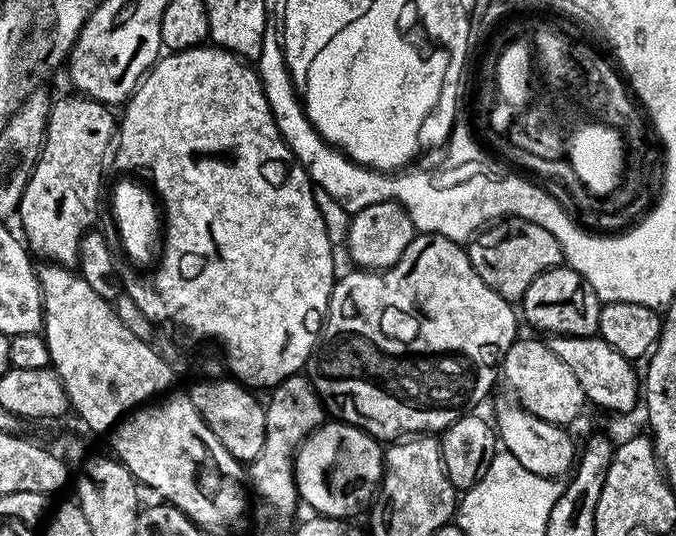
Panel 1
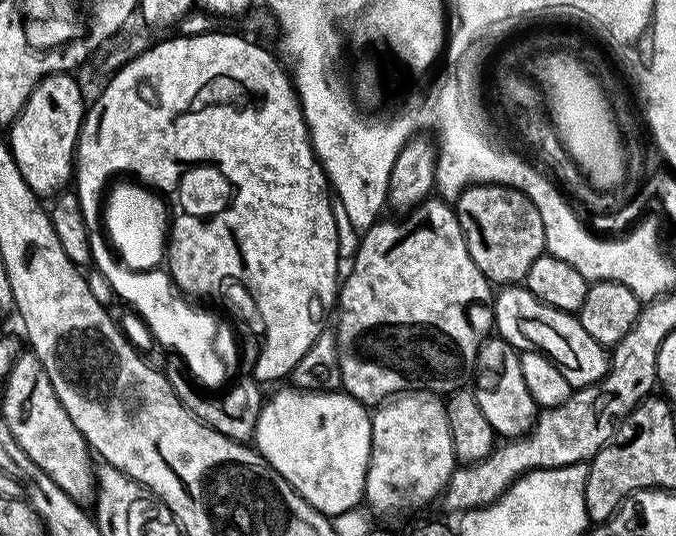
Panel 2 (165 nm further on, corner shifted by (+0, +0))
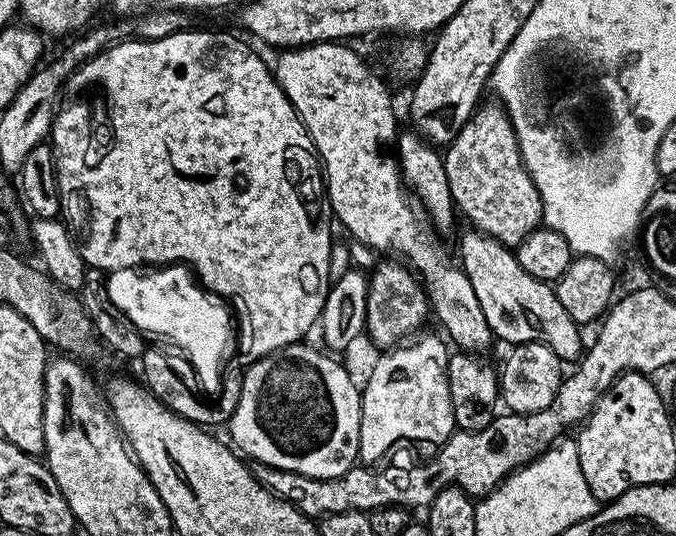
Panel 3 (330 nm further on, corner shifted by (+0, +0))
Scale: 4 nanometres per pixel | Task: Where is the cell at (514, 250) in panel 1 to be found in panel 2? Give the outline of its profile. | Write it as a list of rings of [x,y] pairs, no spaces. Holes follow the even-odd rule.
[[[507,183],[471,184],[456,199],[454,207],[470,258],[474,258],[474,266],[478,266],[493,285],[519,285],[534,261],[545,255],[546,230],[538,206]]]

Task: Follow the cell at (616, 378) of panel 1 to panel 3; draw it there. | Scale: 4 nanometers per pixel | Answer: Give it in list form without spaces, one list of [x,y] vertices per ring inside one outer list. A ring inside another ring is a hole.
[[[468,230],[460,240],[458,264],[470,278],[470,286],[474,286],[474,294],[478,294],[478,306],[482,306],[482,314],[486,314],[486,322],[497,341],[505,340],[508,346],[545,344],[562,362],[581,359],[581,325],[566,314],[553,285],[526,274],[526,270],[518,266],[513,249],[483,232]]]

